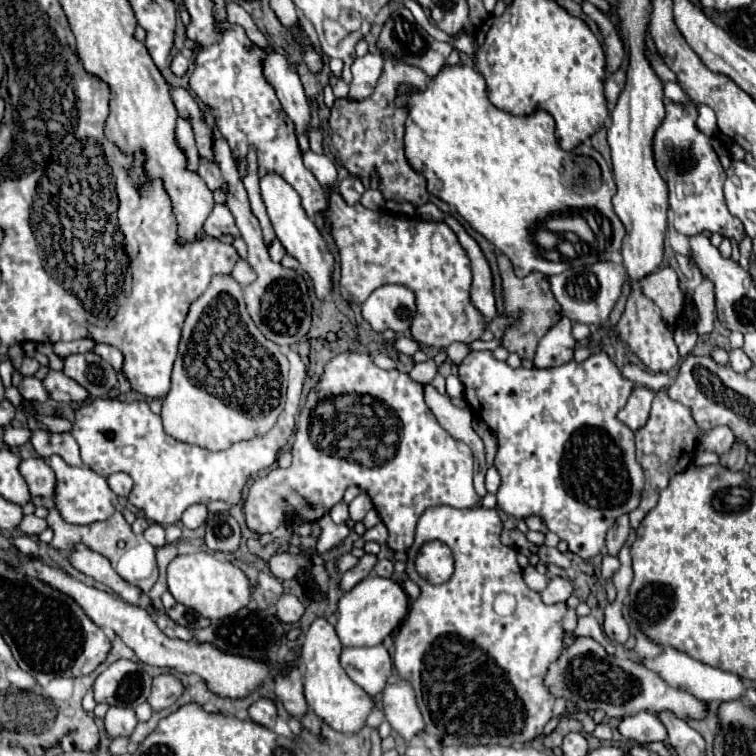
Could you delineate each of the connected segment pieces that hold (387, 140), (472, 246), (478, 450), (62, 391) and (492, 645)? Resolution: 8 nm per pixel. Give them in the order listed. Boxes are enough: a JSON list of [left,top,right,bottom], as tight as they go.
[[329,52,449,212],[441,214,497,322],[423,384,487,496],[43,370,89,402],[393,506,567,750]]

